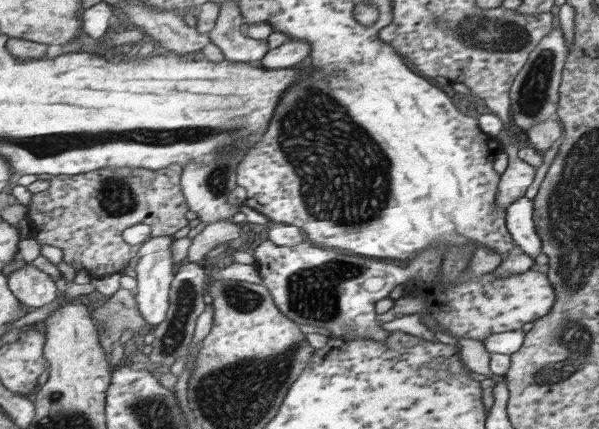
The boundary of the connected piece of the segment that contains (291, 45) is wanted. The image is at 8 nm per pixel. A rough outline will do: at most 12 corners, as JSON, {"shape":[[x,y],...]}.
{"shape":[[289,40],[259,61],[264,68],[292,68],[309,55],[306,41]]}

